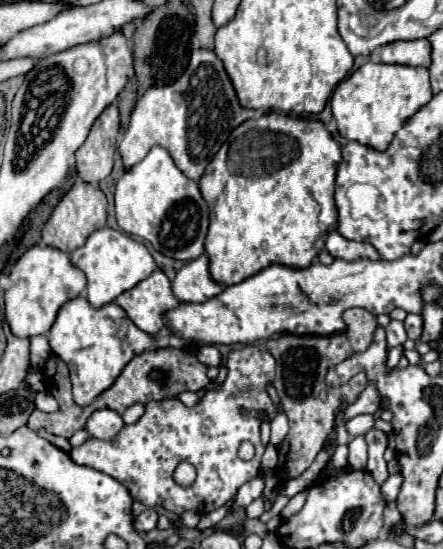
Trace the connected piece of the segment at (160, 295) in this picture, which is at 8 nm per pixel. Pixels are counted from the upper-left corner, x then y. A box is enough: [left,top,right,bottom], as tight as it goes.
[115,270,179,334]

